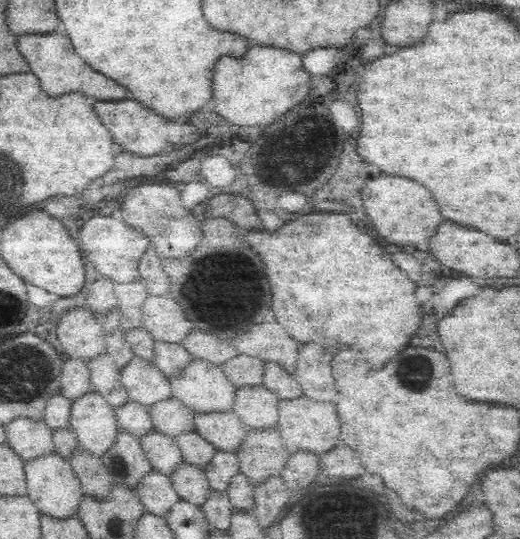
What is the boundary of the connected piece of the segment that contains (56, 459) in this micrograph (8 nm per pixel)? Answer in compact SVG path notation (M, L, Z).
M53 451L42 457L25 460L26 496L30 498L34 507L42 514L48 514L58 519L76 516L78 503L83 494L82 486L70 467L69 460L65 460Z

